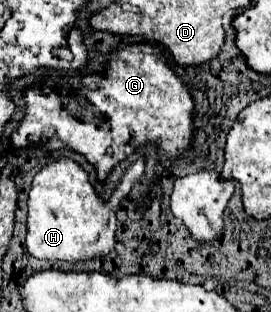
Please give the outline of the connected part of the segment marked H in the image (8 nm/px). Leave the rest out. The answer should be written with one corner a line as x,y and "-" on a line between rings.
58,159
48,163
40,173
34,175
30,199
28,199
28,235
26,249
36,259
48,261
88,261
104,257
114,249
116,233
116,211
120,199
128,195
132,183
144,173
144,159
138,159
120,181
110,201
102,201
88,181
88,173
72,159

